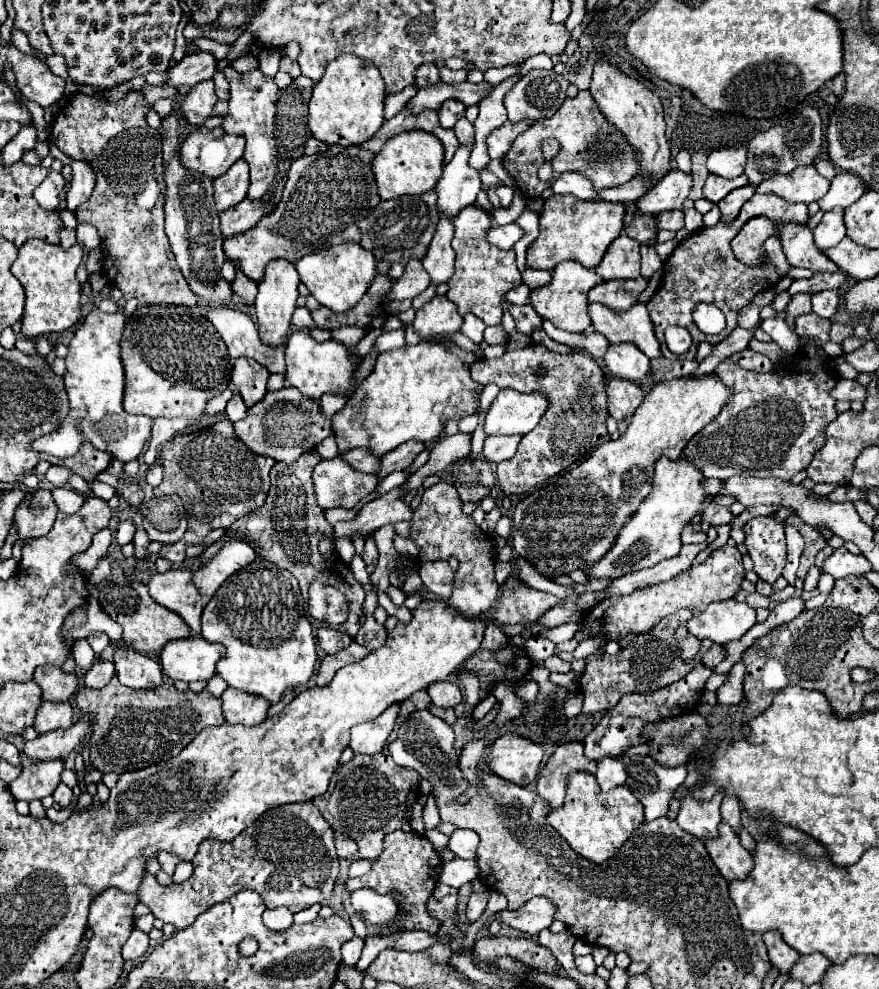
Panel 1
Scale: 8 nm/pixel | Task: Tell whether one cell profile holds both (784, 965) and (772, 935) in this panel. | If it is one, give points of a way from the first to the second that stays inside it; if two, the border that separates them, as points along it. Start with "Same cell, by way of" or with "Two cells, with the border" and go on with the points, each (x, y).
Same cell, by way of (786, 956)

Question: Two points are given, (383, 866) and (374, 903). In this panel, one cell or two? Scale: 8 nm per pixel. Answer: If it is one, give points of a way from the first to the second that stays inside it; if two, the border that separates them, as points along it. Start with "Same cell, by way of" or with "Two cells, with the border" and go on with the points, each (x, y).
Two cells, with the border (350, 891), (359, 890), (359, 888), (372, 888), (375, 889), (375, 892), (383, 893), (384, 895), (389, 893)

